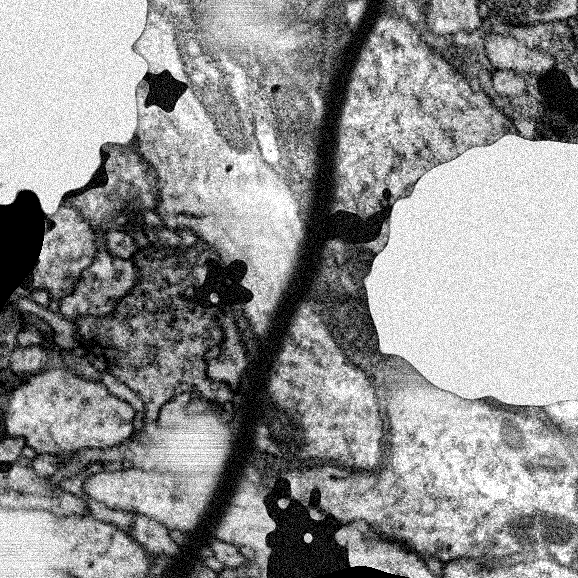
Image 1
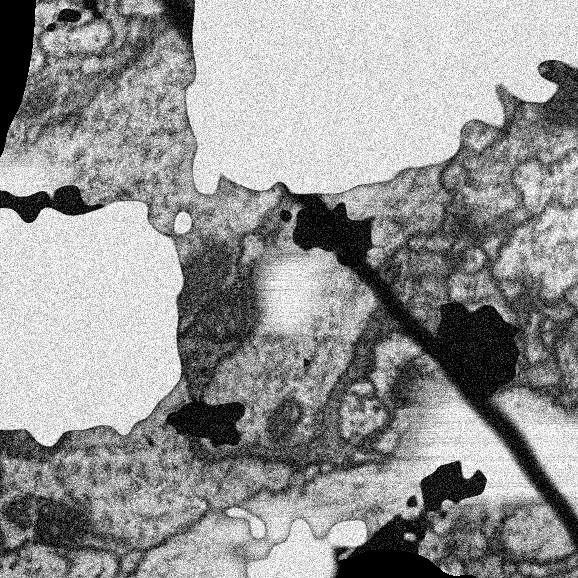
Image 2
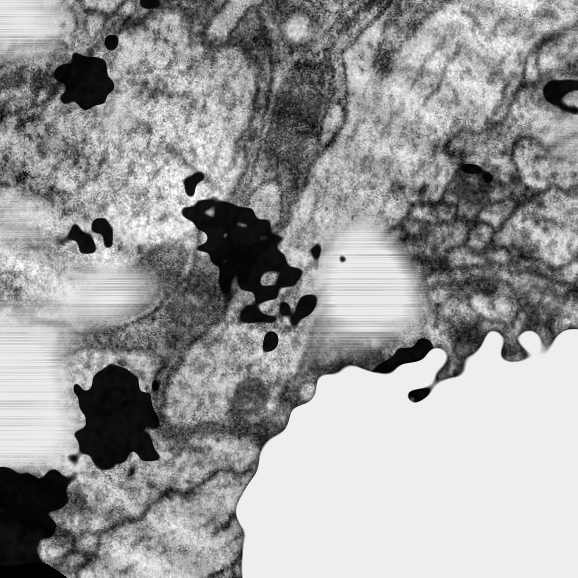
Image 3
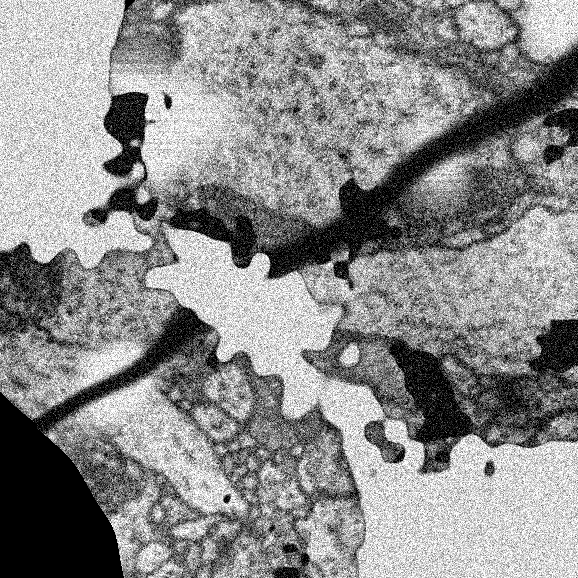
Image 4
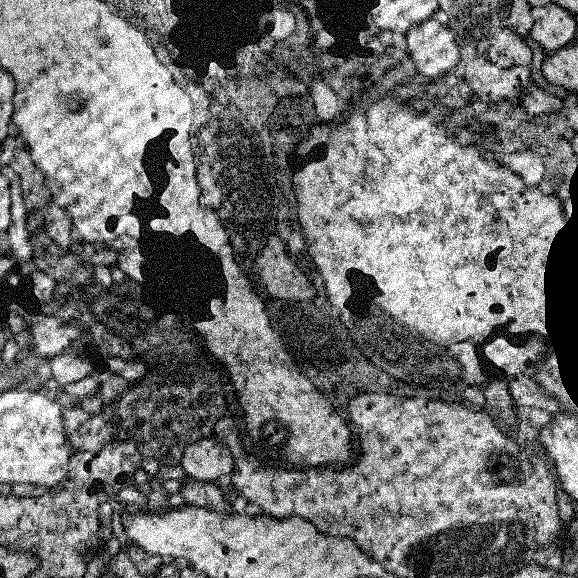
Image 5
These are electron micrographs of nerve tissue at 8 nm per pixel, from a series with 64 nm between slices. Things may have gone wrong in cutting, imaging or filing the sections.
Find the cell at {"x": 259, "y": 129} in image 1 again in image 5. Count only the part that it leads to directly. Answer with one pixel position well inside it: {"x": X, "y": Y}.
{"x": 210, "y": 194}

